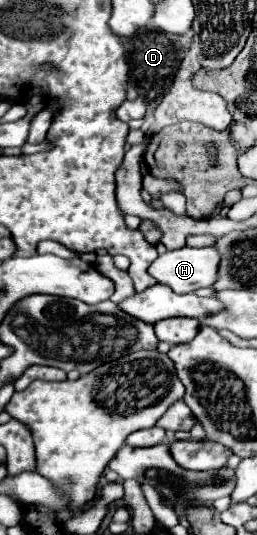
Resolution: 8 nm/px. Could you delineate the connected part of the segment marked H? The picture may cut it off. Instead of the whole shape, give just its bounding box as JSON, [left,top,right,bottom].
[149,248,219,294]

